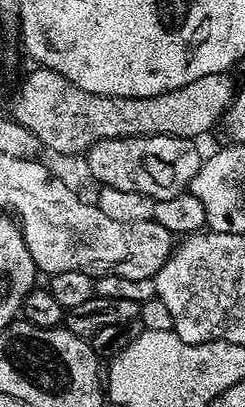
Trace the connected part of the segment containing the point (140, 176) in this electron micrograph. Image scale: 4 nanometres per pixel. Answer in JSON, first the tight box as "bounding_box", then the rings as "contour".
{"bounding_box":[84,136,204,200],"contour":[[[176,136],[109,138],[92,144],[84,161],[91,176],[102,186],[140,192],[155,200],[168,200],[168,196],[187,193],[204,157],[203,151],[198,151],[198,145],[195,139]]]}

